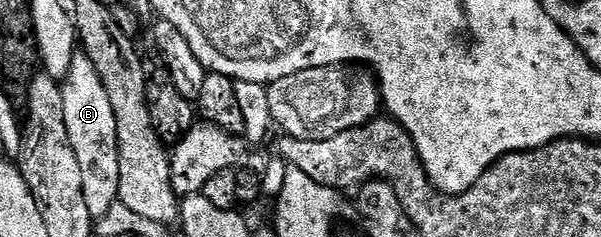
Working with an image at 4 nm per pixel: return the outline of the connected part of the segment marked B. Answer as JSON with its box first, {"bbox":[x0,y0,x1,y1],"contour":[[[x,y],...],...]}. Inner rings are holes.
{"bbox":[61,51,118,219],"contour":[[[83,51],[74,52],[68,73],[61,83],[61,94],[68,141],[82,172],[83,197],[90,217],[98,219],[107,213],[118,198],[116,119],[102,79]]]}

